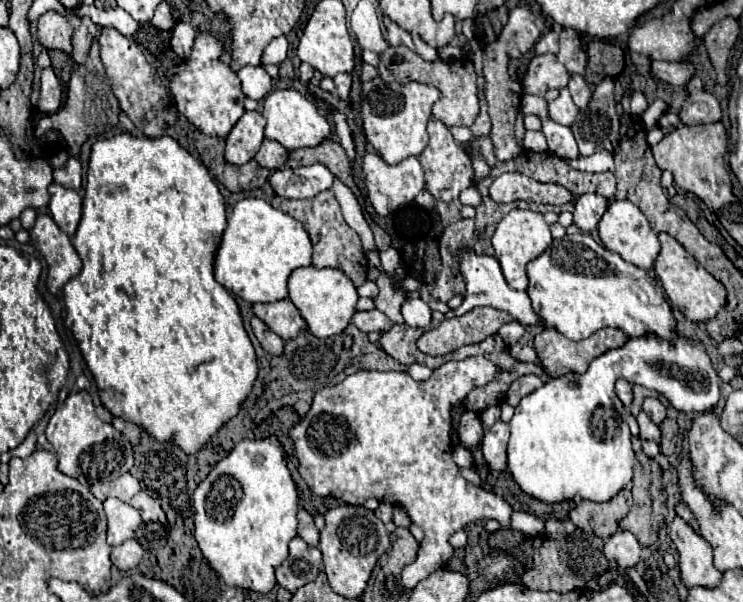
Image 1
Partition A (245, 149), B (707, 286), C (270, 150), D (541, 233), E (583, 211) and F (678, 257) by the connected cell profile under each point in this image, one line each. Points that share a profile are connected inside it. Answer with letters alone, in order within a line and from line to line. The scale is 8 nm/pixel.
A
B F
C
D
E

